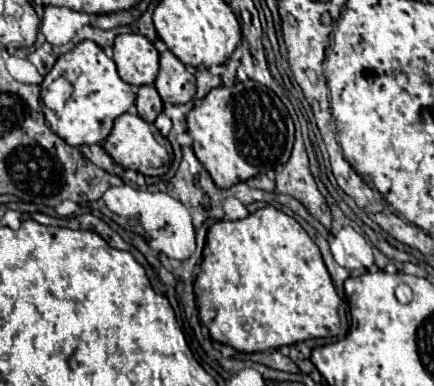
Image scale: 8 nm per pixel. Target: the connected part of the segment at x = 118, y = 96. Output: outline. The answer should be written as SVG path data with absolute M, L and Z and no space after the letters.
M84 40L70 52L62 54L54 68L44 76L40 88L42 104L52 110L44 114L46 122L50 124L52 132L70 146L104 142L112 130L114 118L128 112L136 100L132 86L118 76L114 60L108 58L92 40Z

